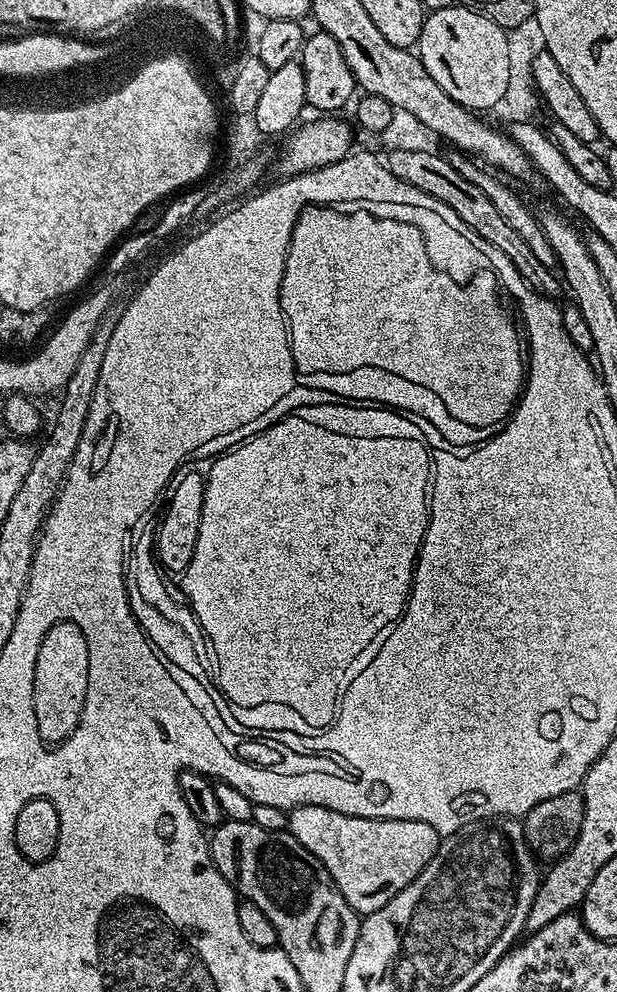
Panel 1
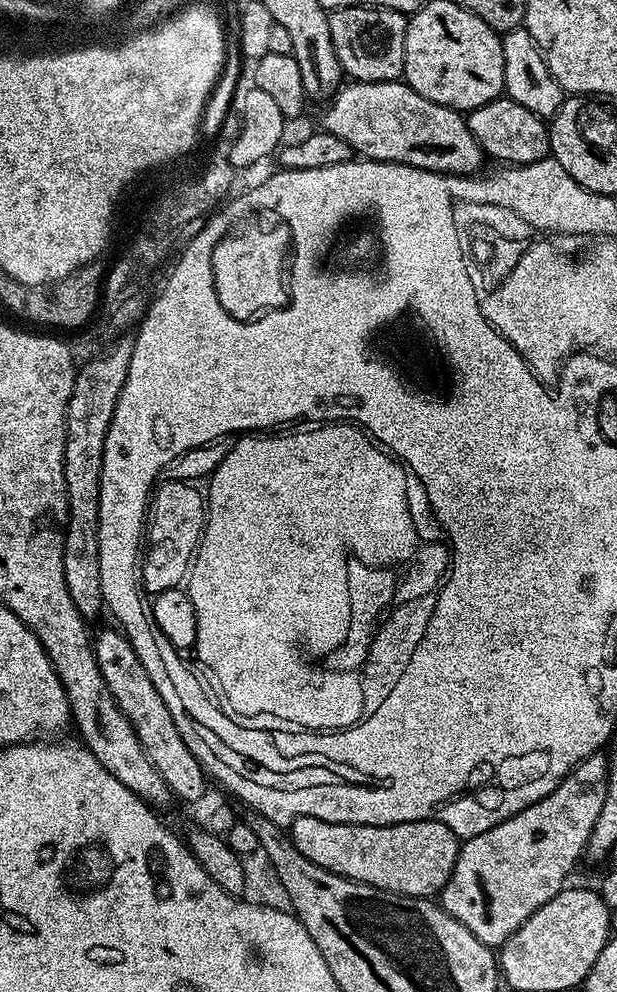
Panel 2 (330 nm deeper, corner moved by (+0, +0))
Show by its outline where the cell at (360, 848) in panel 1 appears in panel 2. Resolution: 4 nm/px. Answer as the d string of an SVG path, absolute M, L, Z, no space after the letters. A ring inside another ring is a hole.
M300 816L290 825L290 839L307 860L335 876L381 888L384 892L421 898L431 897L444 887L454 870L461 845L450 826L437 820L373 824Z

